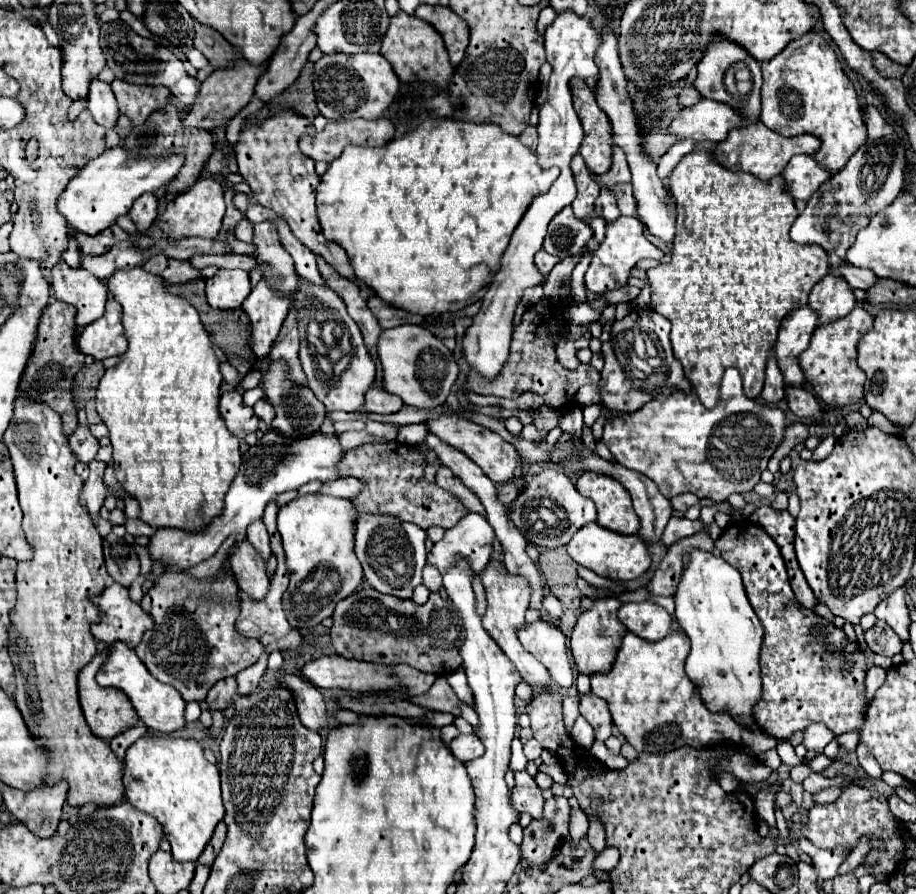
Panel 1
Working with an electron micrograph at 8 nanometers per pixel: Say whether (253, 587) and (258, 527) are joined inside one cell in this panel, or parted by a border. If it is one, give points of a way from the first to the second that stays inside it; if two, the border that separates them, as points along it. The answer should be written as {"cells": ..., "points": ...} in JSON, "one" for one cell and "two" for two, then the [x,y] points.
{"cells":"two","points":[[245,537],[253,545],[253,548],[257,549],[257,552],[259,552],[261,558],[266,563]]}

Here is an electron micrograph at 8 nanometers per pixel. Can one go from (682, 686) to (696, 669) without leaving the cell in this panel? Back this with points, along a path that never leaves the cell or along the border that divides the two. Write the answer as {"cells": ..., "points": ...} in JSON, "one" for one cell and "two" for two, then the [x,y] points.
{"cells":"two","points":[[679,629],[690,640],[690,652],[685,662],[687,676],[699,687],[701,698],[703,698],[705,704],[712,711],[729,711],[730,715]]}

